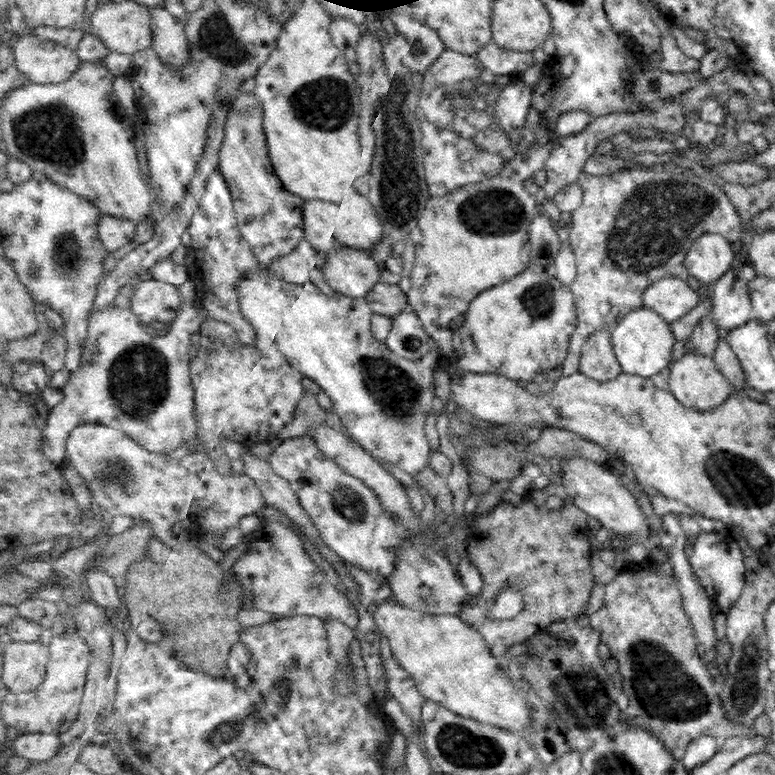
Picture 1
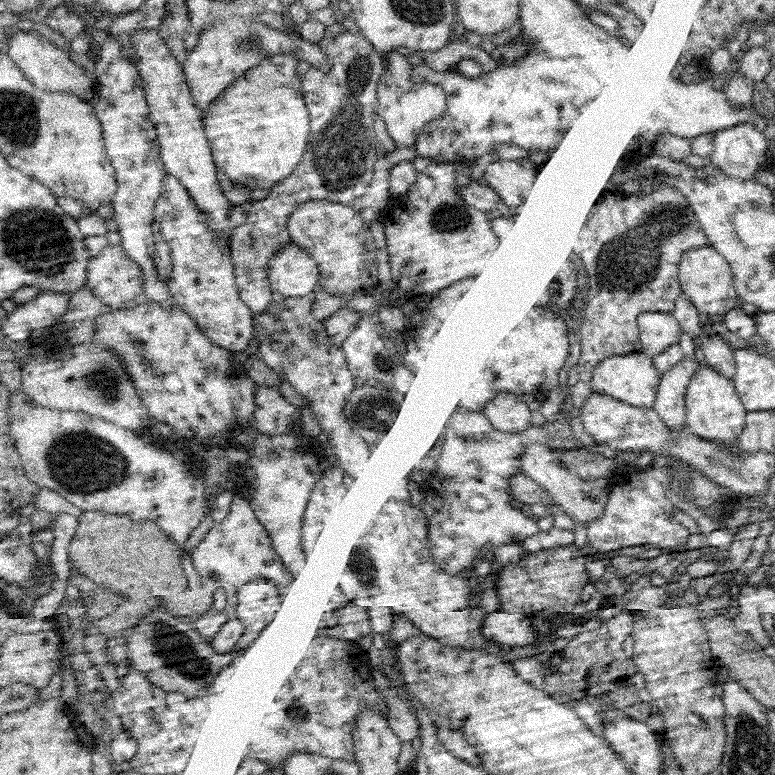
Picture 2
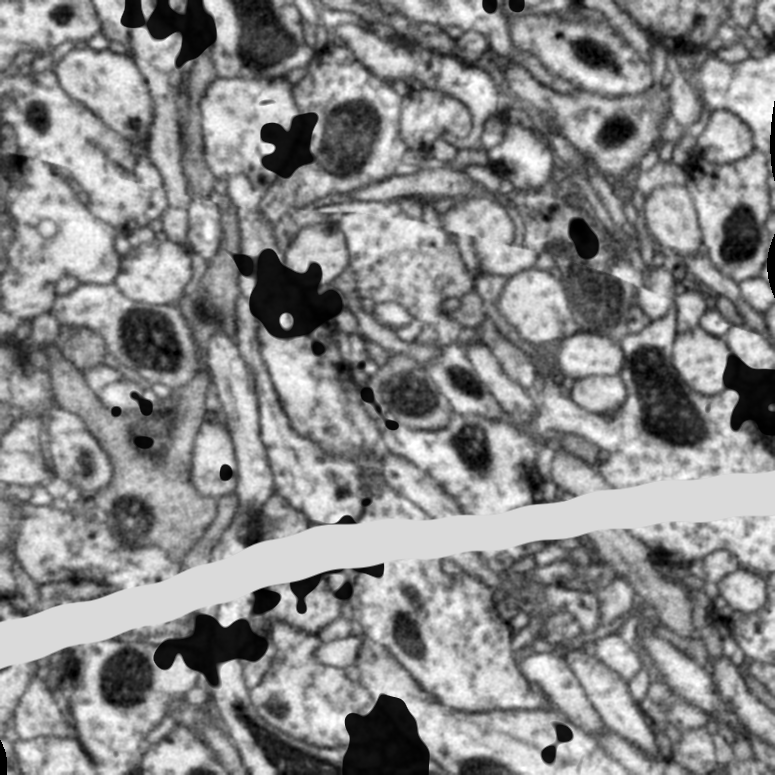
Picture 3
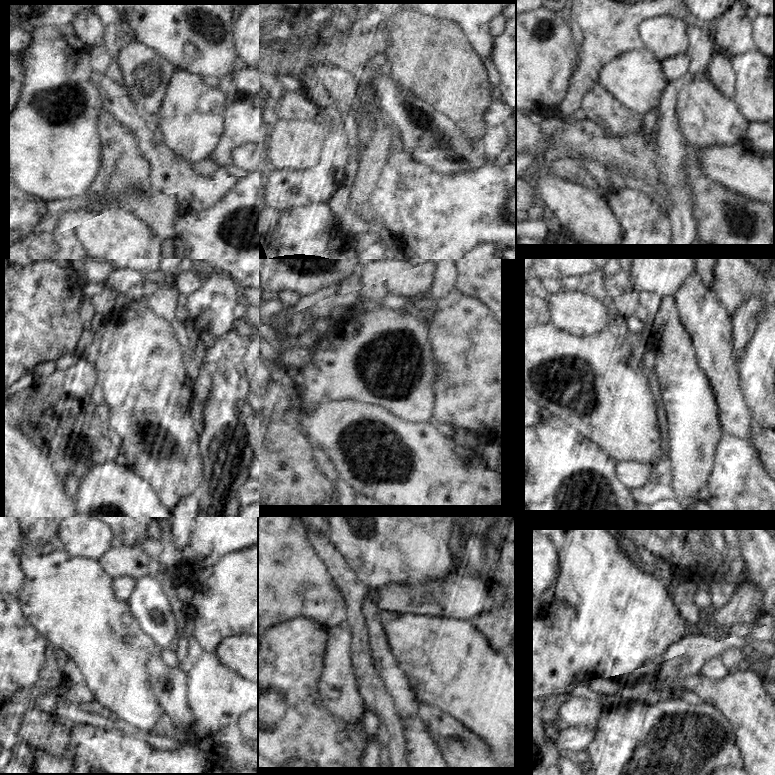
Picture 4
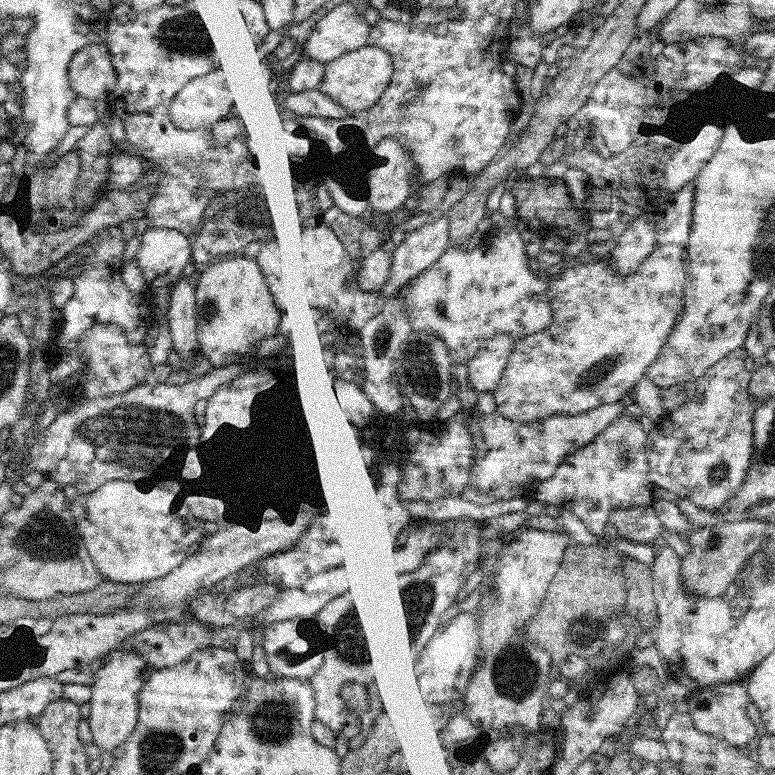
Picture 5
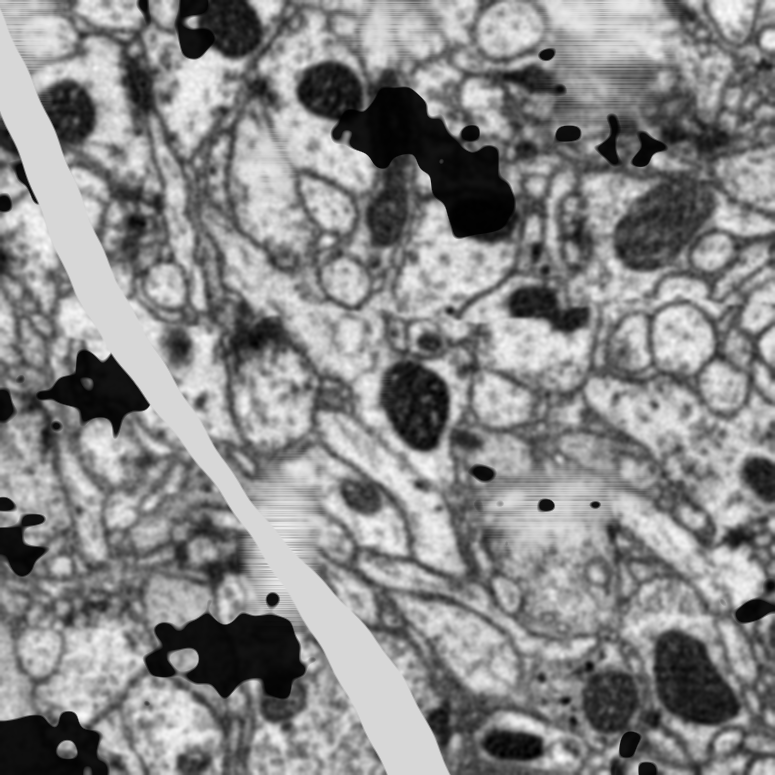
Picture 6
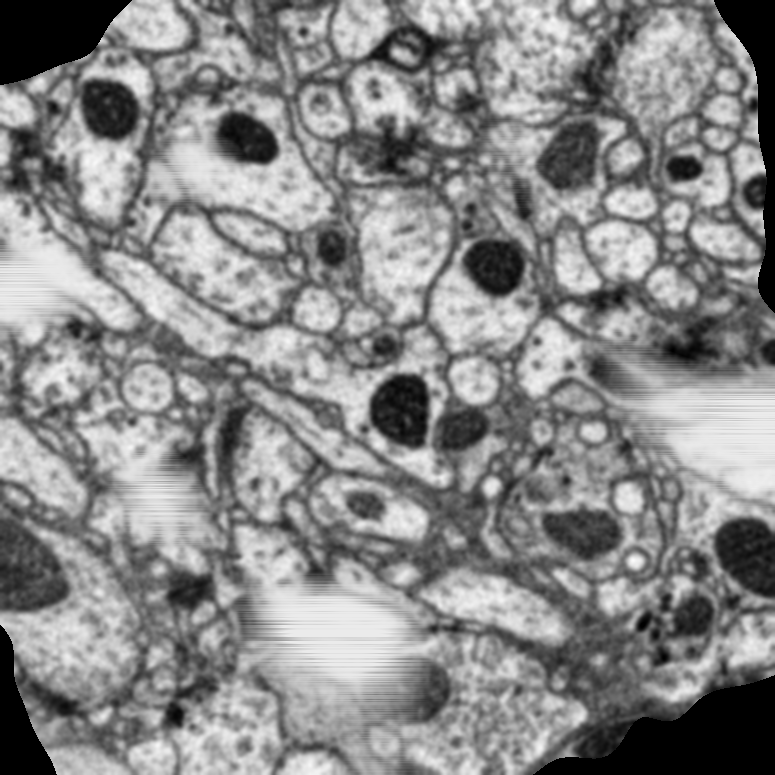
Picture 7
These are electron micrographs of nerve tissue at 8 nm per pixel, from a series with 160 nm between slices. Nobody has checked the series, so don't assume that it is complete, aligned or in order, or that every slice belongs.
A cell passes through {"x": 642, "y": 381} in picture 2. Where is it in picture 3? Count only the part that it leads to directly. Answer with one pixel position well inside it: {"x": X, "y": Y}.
{"x": 582, "y": 356}

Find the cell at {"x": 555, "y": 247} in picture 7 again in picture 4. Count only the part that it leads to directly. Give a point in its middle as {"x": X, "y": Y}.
{"x": 600, "y": 104}

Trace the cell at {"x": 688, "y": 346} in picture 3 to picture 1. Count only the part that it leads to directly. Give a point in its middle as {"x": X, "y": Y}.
{"x": 694, "y": 380}

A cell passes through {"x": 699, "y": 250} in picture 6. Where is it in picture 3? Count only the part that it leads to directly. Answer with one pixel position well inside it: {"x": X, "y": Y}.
{"x": 671, "y": 218}

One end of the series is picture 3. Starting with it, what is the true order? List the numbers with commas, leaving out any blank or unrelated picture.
3, 5, 2, 4, 1, 6, 7

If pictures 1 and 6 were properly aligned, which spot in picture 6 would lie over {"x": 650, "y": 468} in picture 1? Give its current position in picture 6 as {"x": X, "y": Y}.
{"x": 672, "y": 470}

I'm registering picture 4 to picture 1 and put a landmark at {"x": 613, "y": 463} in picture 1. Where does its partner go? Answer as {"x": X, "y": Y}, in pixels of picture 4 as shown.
{"x": 616, "y": 197}

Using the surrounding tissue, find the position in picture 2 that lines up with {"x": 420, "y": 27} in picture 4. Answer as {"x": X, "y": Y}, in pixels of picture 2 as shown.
{"x": 125, "y": 538}

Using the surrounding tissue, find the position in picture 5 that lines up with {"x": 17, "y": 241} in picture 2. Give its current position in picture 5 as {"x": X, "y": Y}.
{"x": 276, "y": 743}

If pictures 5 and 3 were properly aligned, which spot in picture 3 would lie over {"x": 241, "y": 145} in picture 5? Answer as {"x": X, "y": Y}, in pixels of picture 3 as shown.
{"x": 630, "y": 268}

